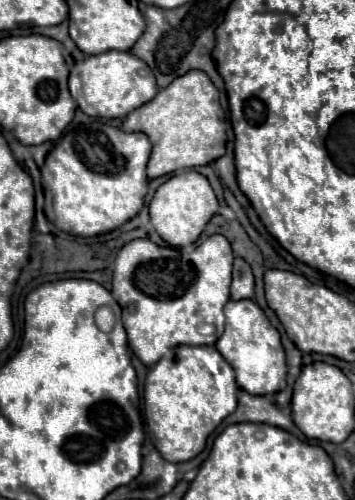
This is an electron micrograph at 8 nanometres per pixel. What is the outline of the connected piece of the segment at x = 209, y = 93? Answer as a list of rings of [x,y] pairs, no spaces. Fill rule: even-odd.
[[[188,71],[174,79],[158,95],[134,109],[122,123],[126,133],[142,131],[152,141],[152,159],[148,161],[148,179],[156,179],[178,169],[208,165],[226,151],[226,113],[218,101],[218,89],[202,71]]]

